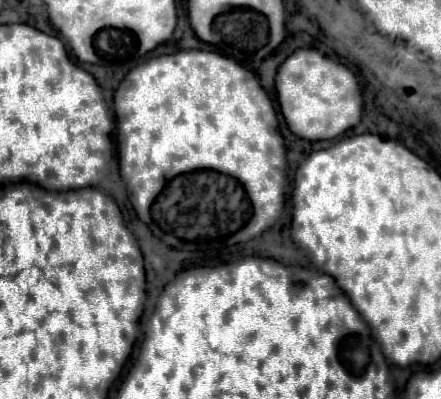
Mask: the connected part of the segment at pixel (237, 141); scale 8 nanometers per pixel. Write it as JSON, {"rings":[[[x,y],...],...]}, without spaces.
{"rings":[[[179,51],[175,55],[161,55],[155,59],[149,59],[141,65],[137,65],[135,69],[131,69],[125,79],[121,81],[121,85],[117,87],[115,95],[113,95],[113,107],[115,107],[115,117],[117,117],[117,151],[119,151],[119,171],[121,177],[127,179],[129,183],[129,197],[131,203],[135,203],[135,211],[141,217],[141,221],[145,223],[149,219],[149,203],[155,201],[155,197],[163,191],[163,187],[167,185],[167,181],[171,181],[177,175],[183,173],[191,173],[191,171],[199,171],[199,169],[211,169],[211,171],[219,171],[225,175],[231,175],[235,179],[241,181],[241,185],[245,187],[249,199],[251,199],[251,207],[253,207],[253,221],[243,229],[247,233],[247,241],[251,237],[259,236],[266,229],[269,229],[277,219],[279,213],[283,211],[283,183],[285,183],[285,169],[287,169],[287,159],[285,159],[285,147],[283,147],[283,137],[279,135],[279,121],[273,109],[271,99],[267,97],[267,93],[259,87],[257,75],[247,71],[245,67],[241,67],[239,63],[221,57],[217,53],[211,51]]]}

